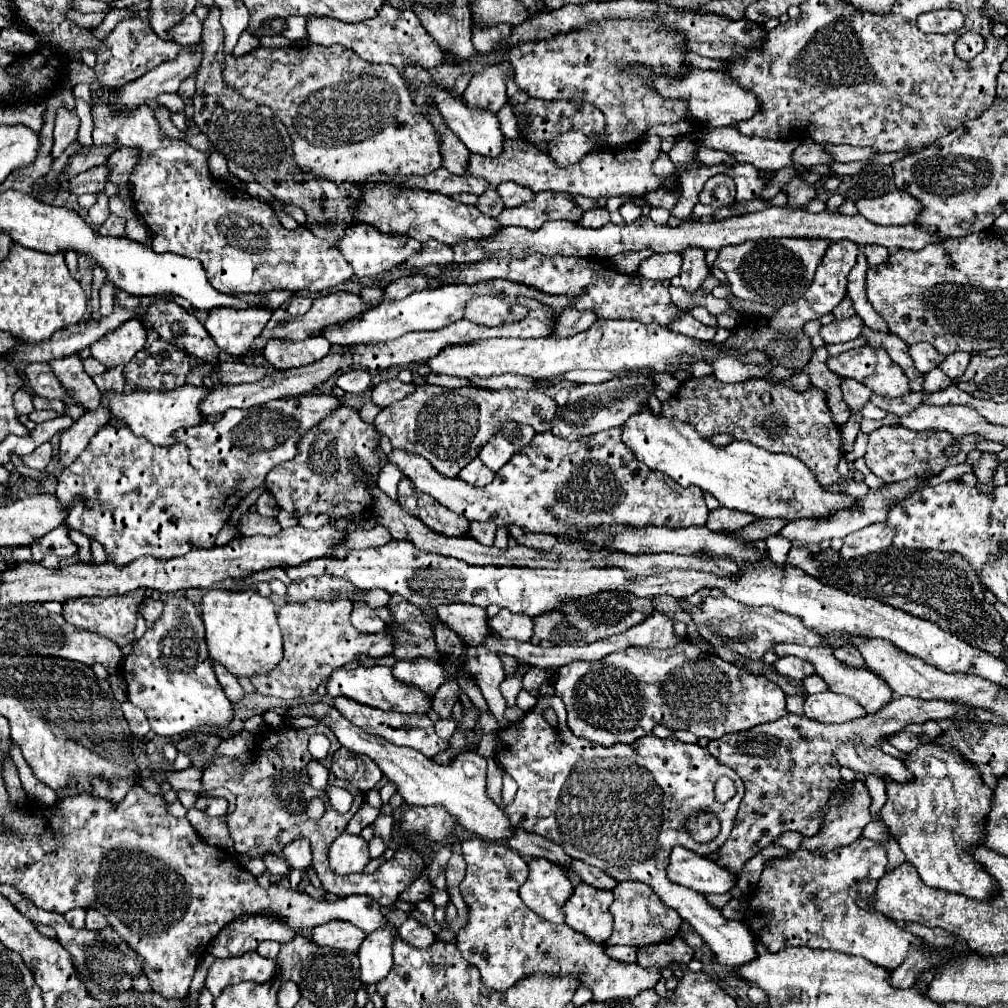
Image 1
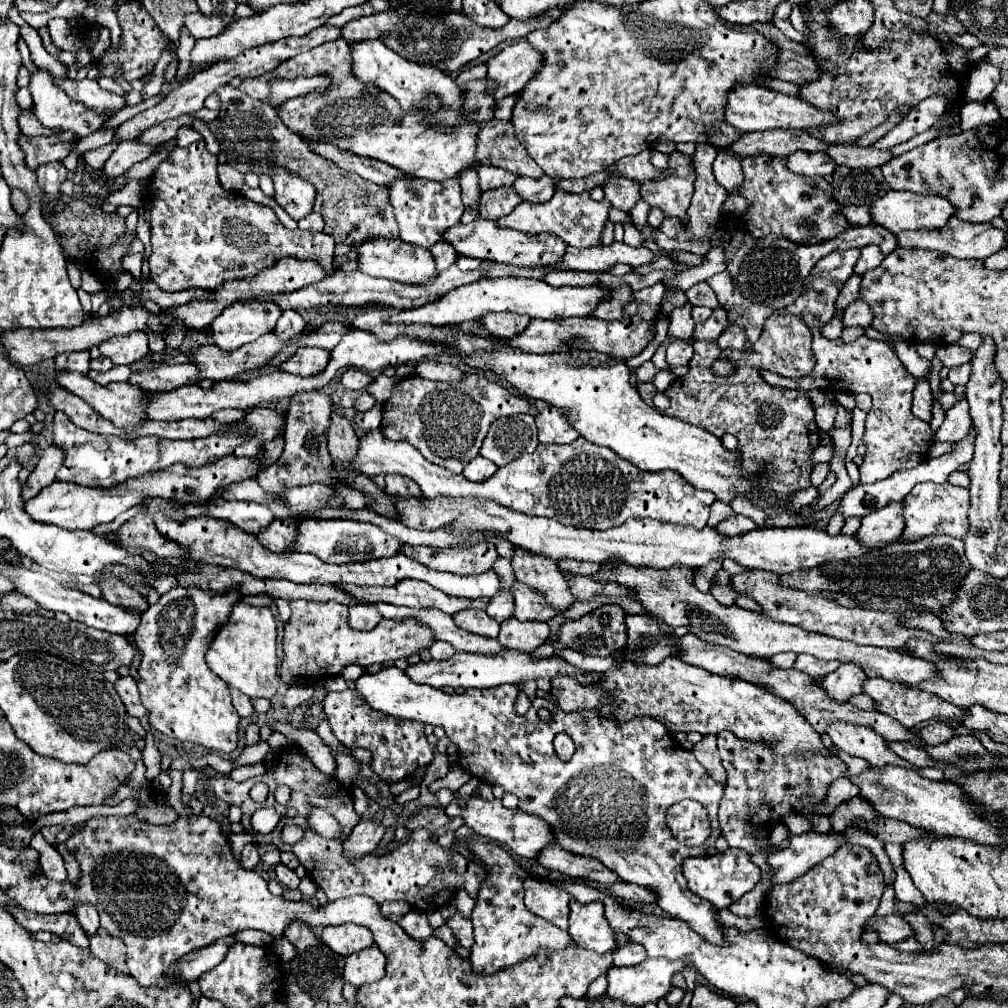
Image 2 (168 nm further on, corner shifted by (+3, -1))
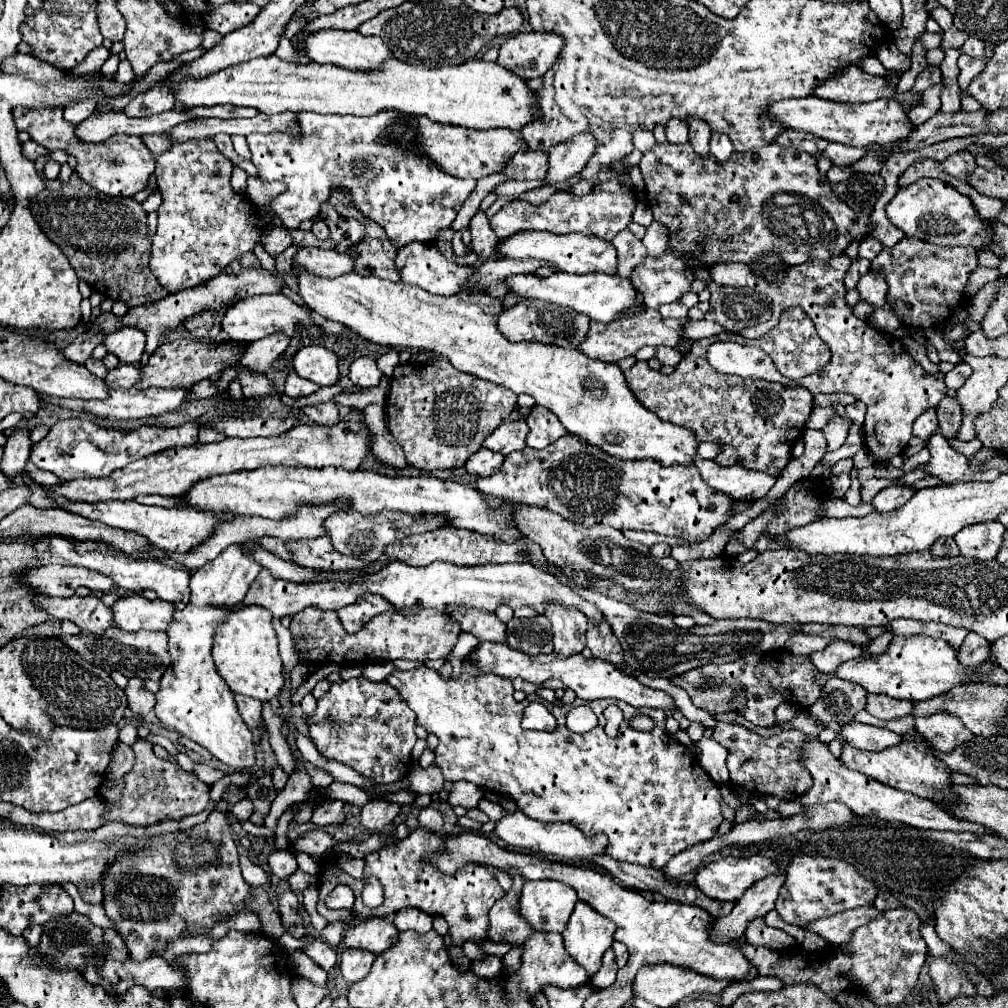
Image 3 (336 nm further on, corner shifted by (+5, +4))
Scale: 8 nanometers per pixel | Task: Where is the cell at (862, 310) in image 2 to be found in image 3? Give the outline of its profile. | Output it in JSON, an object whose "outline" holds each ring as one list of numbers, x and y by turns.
{"outline":[[868,270,858,286,856,286,862,294,862,298,872,304,874,308,882,308,886,304,886,294,888,294,888,284,886,284,886,278,882,272,878,270]]}

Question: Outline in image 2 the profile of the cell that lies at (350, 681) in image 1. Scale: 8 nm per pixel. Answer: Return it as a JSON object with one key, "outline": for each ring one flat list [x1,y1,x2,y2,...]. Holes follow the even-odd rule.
{"outline":[[386,667,378,673,364,673,356,679,356,691,366,699,366,703,382,711,386,715,398,719,412,719,420,723,432,723,446,729,446,735,452,743,458,745,460,765,474,777,490,785,502,785,504,791,514,793,520,799,520,809,544,819,552,833,554,843,564,851,598,859,610,871,614,871,622,881,636,883,640,887,648,887,656,893,656,903,670,917,686,921,698,935,702,935,708,943,728,947,728,939,722,933,722,923,718,921,718,909,708,901,696,897,682,877,682,861,684,857,706,855,710,847,716,845,720,837,718,827,718,805,724,797,724,785,716,783,708,771,698,763,692,751,686,751,682,745,674,743,668,729,652,719,640,717,636,721,628,721,622,727,612,725,612,721,598,719,598,713,564,713,556,707,554,701,536,699,526,715,514,713,514,699,518,695,516,685,498,685,496,689,466,689,464,693,444,693,440,689,432,689,430,685,414,683,406,677,402,669],[538,707,548,707,554,715,552,723,544,723,538,717],[556,733,568,733,574,739,576,753,570,761,560,761,554,753,552,739],[682,799,700,801,708,809,708,817,712,821,712,835,704,843,704,847,686,847,674,839,666,825,666,809]]}

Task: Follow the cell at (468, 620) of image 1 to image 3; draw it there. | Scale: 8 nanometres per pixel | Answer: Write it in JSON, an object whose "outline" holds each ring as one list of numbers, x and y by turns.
{"outline":[[466,612,464,616,454,616,463,632,470,632,480,642,506,642,506,624,502,624,494,612]]}

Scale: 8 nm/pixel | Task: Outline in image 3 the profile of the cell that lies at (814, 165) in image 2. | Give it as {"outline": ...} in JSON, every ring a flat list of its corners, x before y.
{"outline":[[828,144,824,156,828,156,832,160,832,164,842,164,842,166,850,166,858,160,862,160,866,154,866,148,850,148,844,144]]}

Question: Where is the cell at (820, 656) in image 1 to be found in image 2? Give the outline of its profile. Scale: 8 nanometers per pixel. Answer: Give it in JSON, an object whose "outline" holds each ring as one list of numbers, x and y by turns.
{"outline":[[868,677,862,685,862,691,874,699,876,711,890,715,892,719,900,721,904,727,914,727,914,725,918,725,922,721,930,721,934,717,944,717,944,719,948,717,948,719,960,723,960,713,962,713,960,707,950,705,950,703,942,701,940,697,926,693,926,691,920,691,920,689,912,689,912,687,906,687,906,685,892,685,890,681,880,681,880,679]]}

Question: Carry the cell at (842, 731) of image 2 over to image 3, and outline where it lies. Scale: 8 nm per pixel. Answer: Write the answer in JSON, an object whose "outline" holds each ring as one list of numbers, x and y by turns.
{"outline":[[914,728,906,734,902,734,902,742,896,746,890,746,882,752,858,752,856,748,850,748,846,742,842,742,844,750,840,756,840,762,856,772,862,772,886,786,892,786,896,790,904,790,934,802,942,802,942,804,954,804,958,800,958,796,952,790,952,770,938,760,938,756,934,754,934,750,928,746,926,738]]}

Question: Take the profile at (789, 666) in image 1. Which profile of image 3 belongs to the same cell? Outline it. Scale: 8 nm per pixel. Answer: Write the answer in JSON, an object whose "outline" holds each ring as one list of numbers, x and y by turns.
{"outline":[[834,640,834,642,828,644,828,648,824,648,820,652,812,652,810,658,814,660,814,666,820,672,832,674,842,662,860,658,860,654,862,654,862,648,860,646,854,646,854,644,844,642,844,640]]}

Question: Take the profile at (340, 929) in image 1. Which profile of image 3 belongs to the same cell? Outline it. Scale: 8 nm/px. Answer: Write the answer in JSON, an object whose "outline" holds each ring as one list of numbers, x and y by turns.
{"outline":[[370,918,350,926,344,942,348,948,360,948,380,956,398,942,398,930,388,918]]}

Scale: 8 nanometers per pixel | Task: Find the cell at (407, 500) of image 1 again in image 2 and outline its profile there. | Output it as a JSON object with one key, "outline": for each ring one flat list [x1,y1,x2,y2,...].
{"outline":[[386,475,386,491,390,495,398,497,398,499,404,499,404,497,406,499,410,499,410,497,420,499,420,497,424,497,420,487,414,481,410,481,406,477,400,477,400,475]]}

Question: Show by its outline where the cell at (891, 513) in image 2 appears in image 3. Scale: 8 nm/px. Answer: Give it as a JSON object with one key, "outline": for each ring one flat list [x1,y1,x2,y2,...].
{"outline":[[890,484,884,490,876,494,872,504,876,506,876,512,892,512,894,508,906,504,914,494,914,486,910,484]]}

